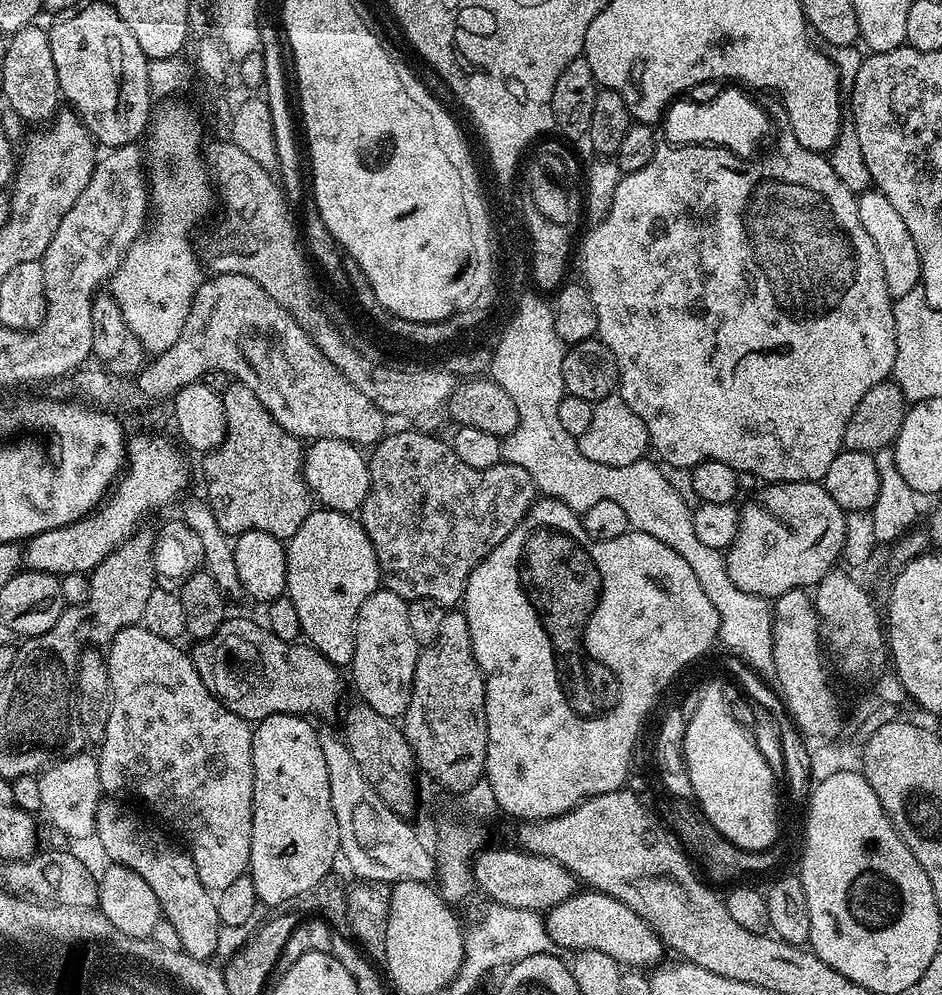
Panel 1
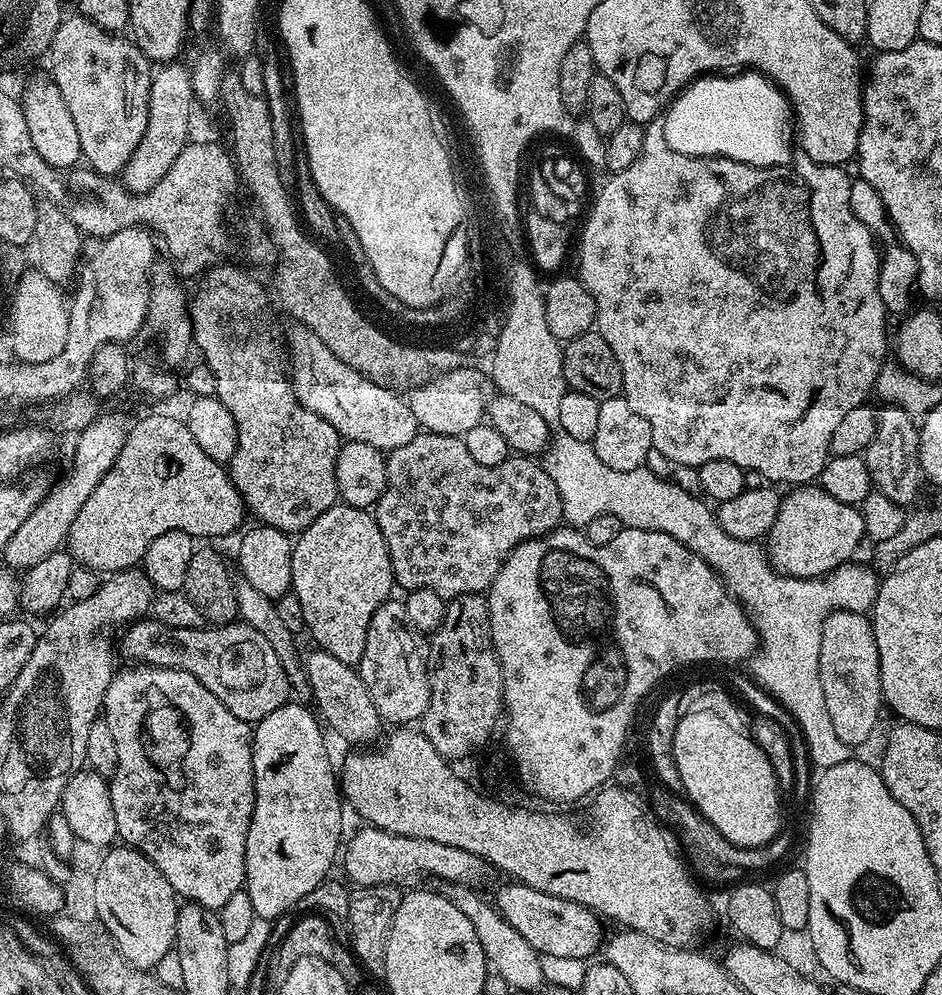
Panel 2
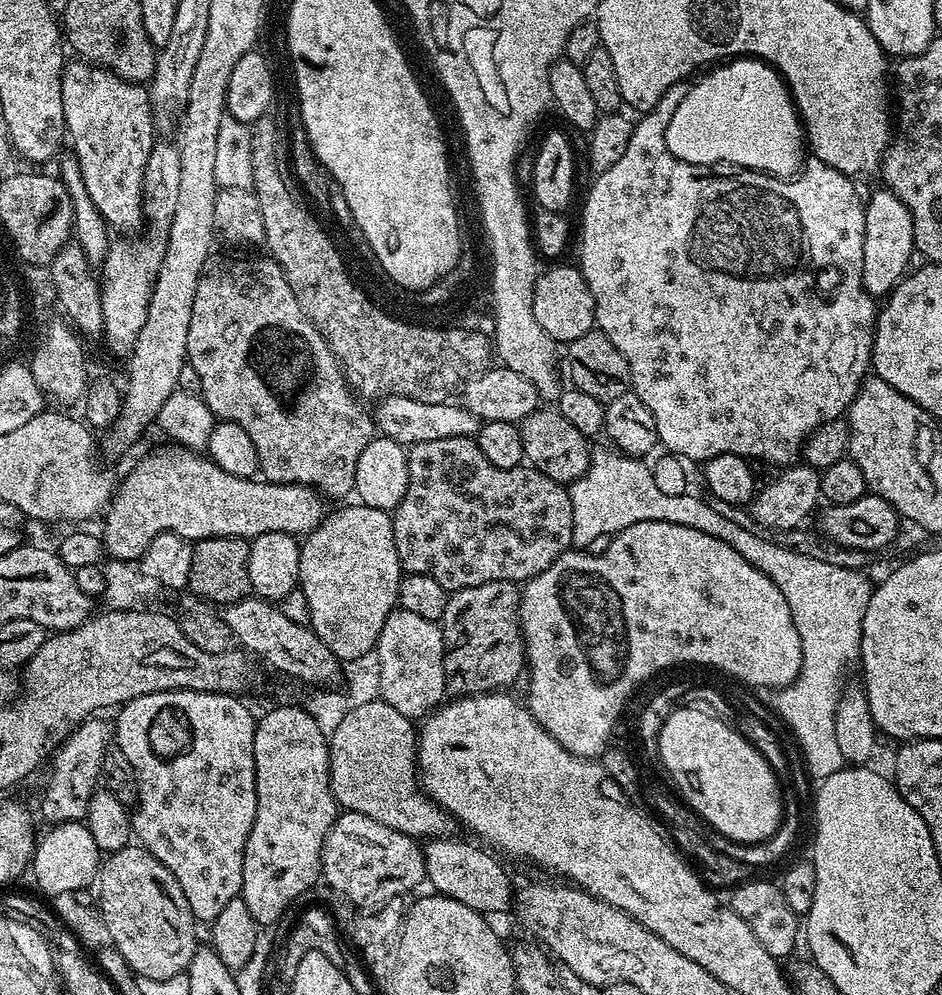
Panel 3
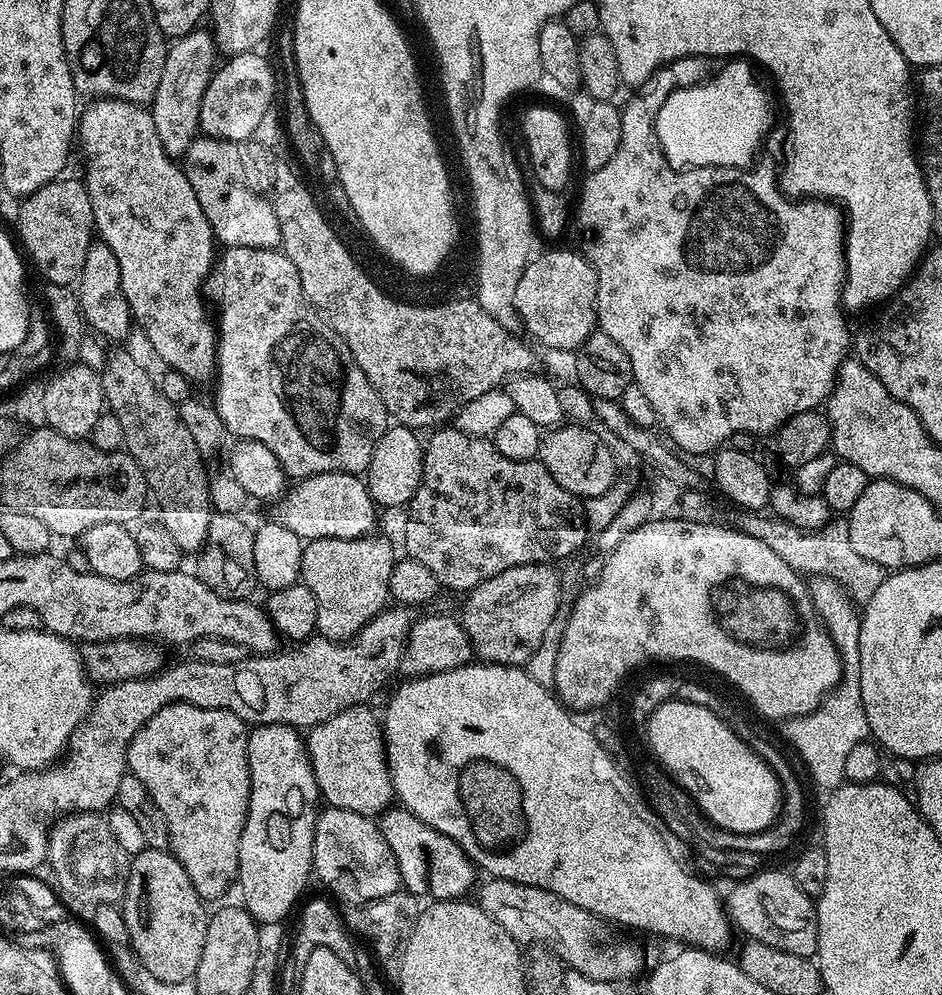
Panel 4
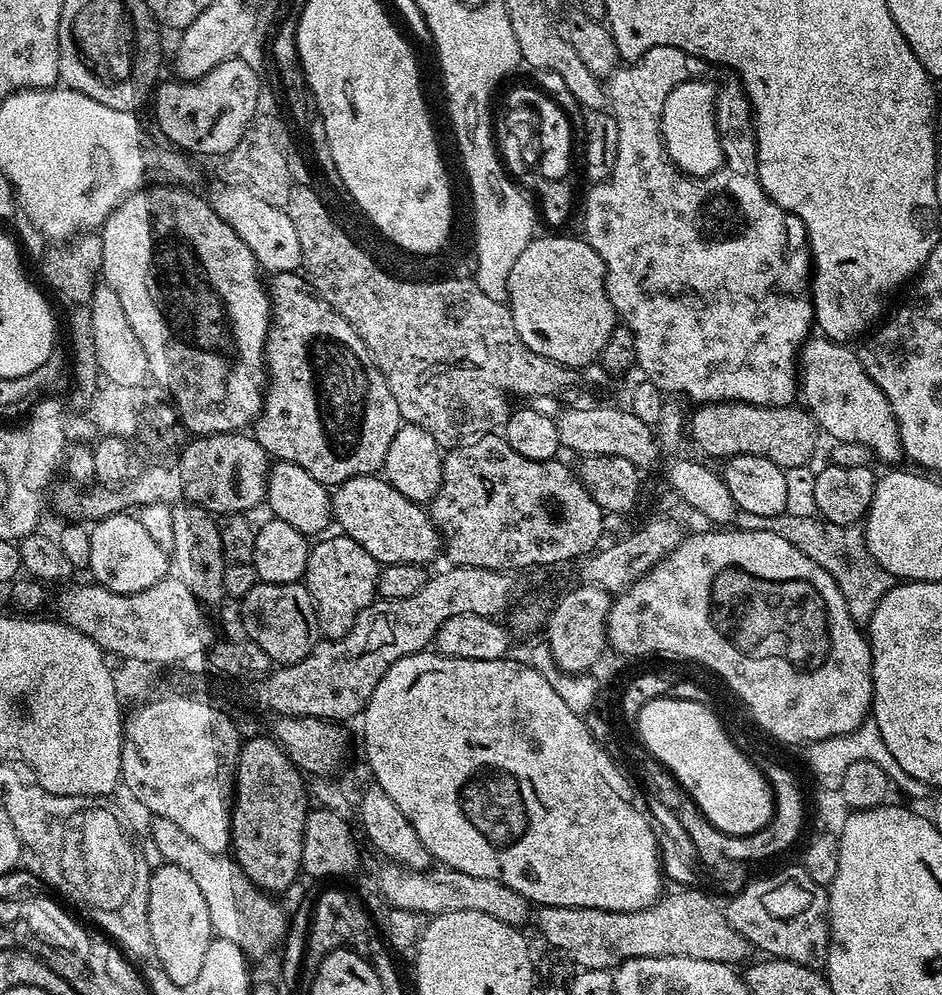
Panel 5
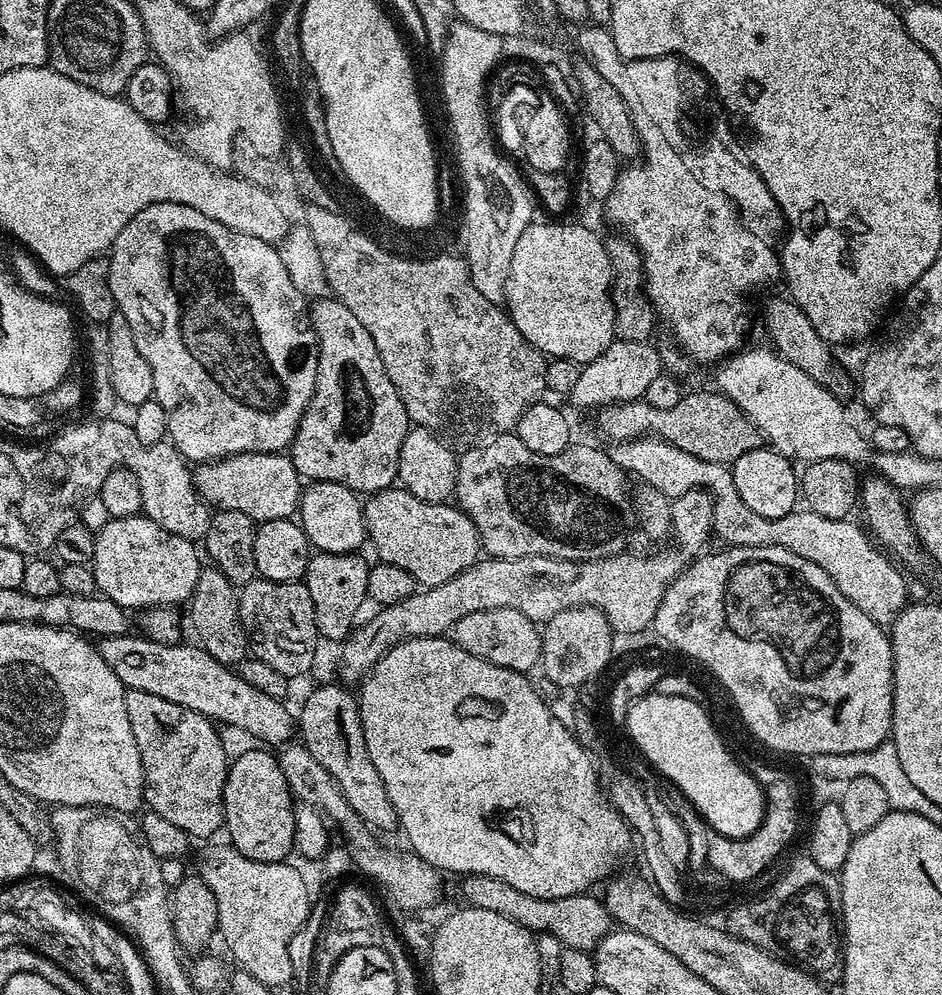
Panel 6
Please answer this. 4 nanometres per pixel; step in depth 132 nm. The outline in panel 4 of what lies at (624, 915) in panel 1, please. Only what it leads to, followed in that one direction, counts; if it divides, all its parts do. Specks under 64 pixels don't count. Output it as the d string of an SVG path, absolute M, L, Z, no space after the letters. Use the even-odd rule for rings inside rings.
M403 806L386 809L379 817L378 823L382 838L386 838L386 846L390 846L390 854L394 854L398 862L401 885L413 896L429 896L427 899L435 902L458 900L467 897L473 891L477 883L478 869L458 846L458 842L446 838L446 834L438 834L438 830L426 826L422 818L418 818Z

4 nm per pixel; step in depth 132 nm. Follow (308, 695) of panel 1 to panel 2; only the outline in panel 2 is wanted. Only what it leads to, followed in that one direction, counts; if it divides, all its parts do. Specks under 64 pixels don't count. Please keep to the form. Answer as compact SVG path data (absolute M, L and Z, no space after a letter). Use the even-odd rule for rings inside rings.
M141 618L134 624L129 624L123 629L124 637L118 640L118 648L122 653L124 651L125 661L135 662L137 665L149 664L152 668L173 668L174 670L186 670L186 674L194 674L194 678L198 678L198 682L202 682L202 686L206 686L206 690L210 690L210 694L214 694L214 698L218 698L218 702L222 702L222 706L226 706L226 710L230 710L230 714L234 714L234 718L242 718L250 726L259 724L262 718L266 718L266 714L274 714L274 710L278 710L290 700L290 685L286 678L286 670L282 670L282 662L278 662L278 654L271 648L262 638L262 634L258 630L254 630L250 625L243 622L233 622L230 624L222 624L219 626L201 626L199 628L171 628L162 622L151 618Z

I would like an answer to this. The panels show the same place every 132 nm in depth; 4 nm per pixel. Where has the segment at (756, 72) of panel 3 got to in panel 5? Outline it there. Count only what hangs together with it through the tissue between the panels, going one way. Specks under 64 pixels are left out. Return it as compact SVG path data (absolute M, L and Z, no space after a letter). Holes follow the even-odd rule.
M694 78L675 87L667 95L660 120L664 146L672 163L685 175L695 178L711 177L725 163L714 112L716 90L713 83L711 86L704 81Z

